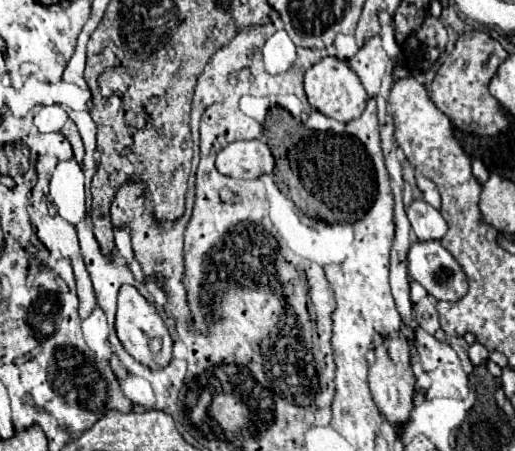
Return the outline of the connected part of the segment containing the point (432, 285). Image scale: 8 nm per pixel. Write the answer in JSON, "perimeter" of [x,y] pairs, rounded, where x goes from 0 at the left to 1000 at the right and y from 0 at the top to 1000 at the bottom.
{"perimeter":[[[852,532],[802,537],[794,608],[849,665],[887,670],[907,652],[907,612]]]}

